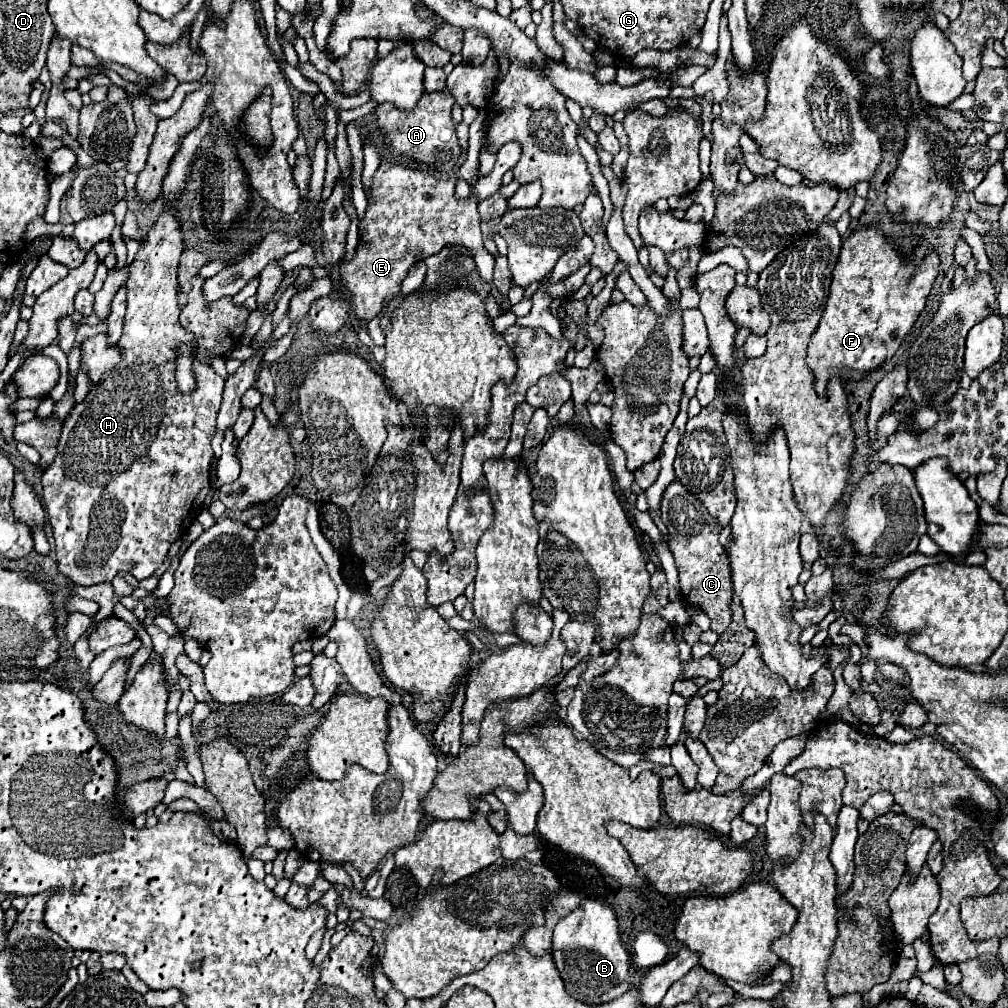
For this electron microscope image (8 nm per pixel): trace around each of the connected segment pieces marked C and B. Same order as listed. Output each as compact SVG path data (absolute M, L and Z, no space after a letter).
M672 481L660 503L662 521L668 529L668 547L674 555L680 579L682 601L690 607L702 609L710 617L710 629L722 633L732 621L732 569L728 563L728 553L718 541L720 523L706 511L706 507L684 489L680 481Z
M584 897L578 909L570 911L556 923L552 933L552 957L568 995L586 1003L588 1007L608 1003L630 989L630 957L620 941L616 915L608 905L596 899Z

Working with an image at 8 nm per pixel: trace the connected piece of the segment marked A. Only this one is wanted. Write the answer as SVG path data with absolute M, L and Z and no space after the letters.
M448 89L434 91L434 93L424 91L424 95L420 97L414 109L402 111L392 103L382 103L378 105L374 117L384 137L390 143L388 149L394 155L400 155L406 161L414 161L414 163L408 163L410 167L426 165L426 167L434 167L442 175L448 175L456 167L456 161L462 153L456 137L456 125L452 121L452 105L454 105L454 97L450 95Z

